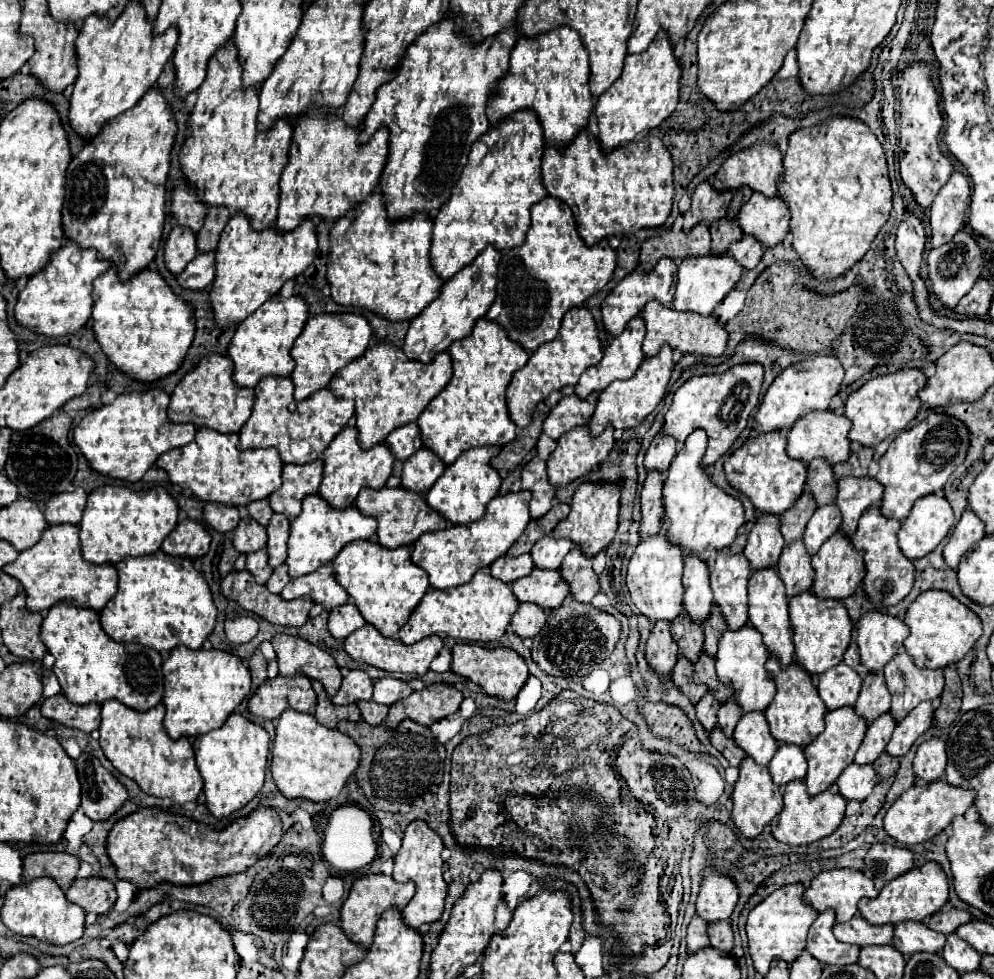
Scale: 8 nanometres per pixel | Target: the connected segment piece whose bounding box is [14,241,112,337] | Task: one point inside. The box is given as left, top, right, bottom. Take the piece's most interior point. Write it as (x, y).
(56, 301)

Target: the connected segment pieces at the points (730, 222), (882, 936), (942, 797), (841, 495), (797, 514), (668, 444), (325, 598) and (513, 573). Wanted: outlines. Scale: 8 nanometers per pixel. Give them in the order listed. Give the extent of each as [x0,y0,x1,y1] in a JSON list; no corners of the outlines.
[[710,219,742,253],[834,913,894,947],[884,781,974,845],[836,477,884,535],[780,489,816,545],[644,433,680,473],[280,563,348,611],[490,553,534,583]]

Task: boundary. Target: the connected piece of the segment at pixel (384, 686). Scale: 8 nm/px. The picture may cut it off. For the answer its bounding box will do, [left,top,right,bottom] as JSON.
[374,677,412,705]

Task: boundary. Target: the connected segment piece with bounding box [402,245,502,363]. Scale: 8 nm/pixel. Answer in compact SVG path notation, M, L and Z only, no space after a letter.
M488 245L468 267L452 275L440 295L410 323L410 329L404 339L404 353L410 359L418 359L422 363L430 363L432 355L446 351L452 341L470 335L478 317L484 317L492 299L496 299L496 285L498 285L498 263L502 253Z

